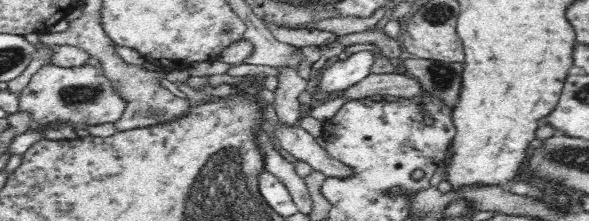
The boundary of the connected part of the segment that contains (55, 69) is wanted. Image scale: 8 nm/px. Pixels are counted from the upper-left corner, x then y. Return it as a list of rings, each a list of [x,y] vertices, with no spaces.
[[[84,64],[80,67],[42,66],[19,94],[19,111],[31,115],[35,126],[56,123],[86,124],[88,129],[104,123],[116,123],[125,113],[126,102],[118,96],[101,67]]]

